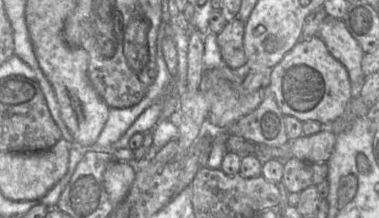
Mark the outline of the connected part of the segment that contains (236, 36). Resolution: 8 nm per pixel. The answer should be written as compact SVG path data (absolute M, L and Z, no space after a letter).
M235 18L226 23L217 34L217 44L226 64L232 69L239 69L247 64L244 49L245 22Z

